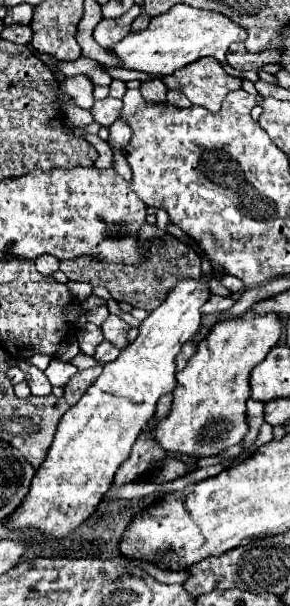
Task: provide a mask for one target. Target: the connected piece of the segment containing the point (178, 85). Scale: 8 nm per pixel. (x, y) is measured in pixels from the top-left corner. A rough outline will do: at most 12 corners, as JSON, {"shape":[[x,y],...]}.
{"shape":[[194,61],[164,77],[192,105],[216,113],[242,79],[218,61]]}

